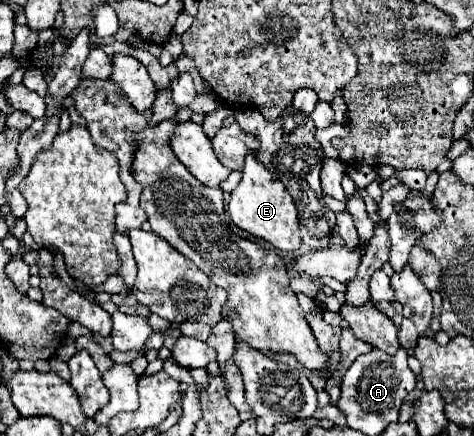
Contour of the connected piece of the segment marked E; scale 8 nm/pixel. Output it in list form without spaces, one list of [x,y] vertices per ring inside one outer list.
[[[254,155],[246,157],[246,165],[242,171],[240,185],[230,193],[228,213],[236,227],[250,233],[252,237],[260,237],[282,251],[296,251],[302,243],[300,237],[300,225],[298,225],[298,211],[294,207],[294,201],[282,181],[264,169]]]

